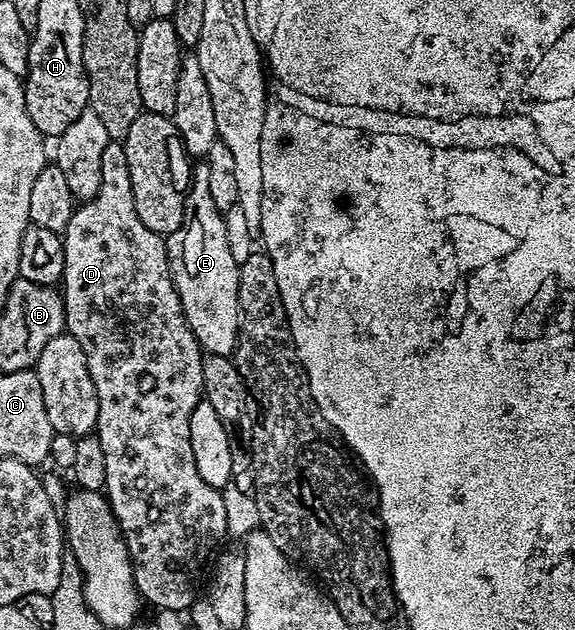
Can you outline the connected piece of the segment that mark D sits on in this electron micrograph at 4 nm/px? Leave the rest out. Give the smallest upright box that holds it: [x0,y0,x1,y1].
[62,141,229,613]

